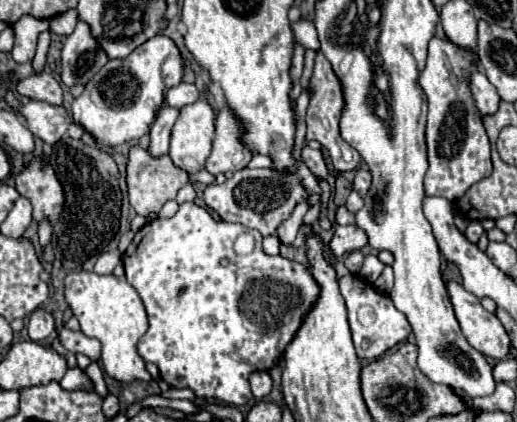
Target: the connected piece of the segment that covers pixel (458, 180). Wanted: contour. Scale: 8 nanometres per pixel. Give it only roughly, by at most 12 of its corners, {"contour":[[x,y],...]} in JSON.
{"contour":[[433,38],[419,74],[427,196],[491,174],[473,54]]}

